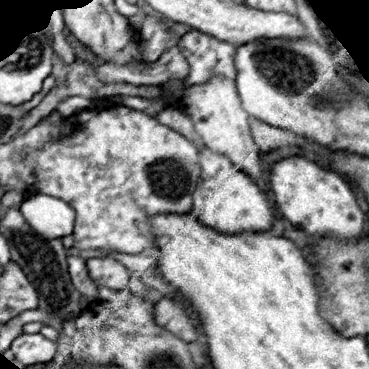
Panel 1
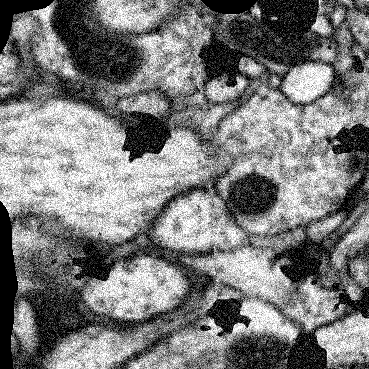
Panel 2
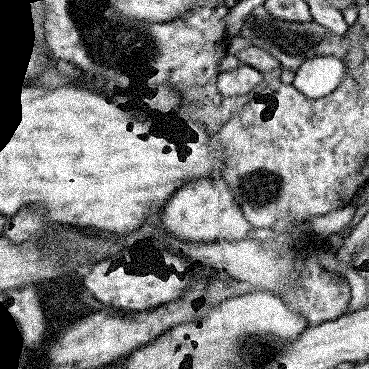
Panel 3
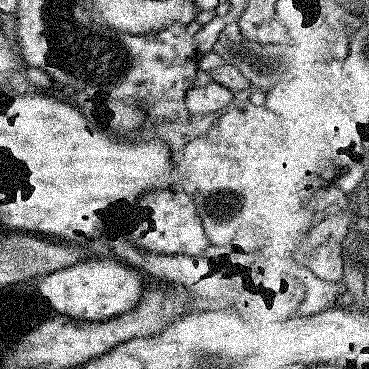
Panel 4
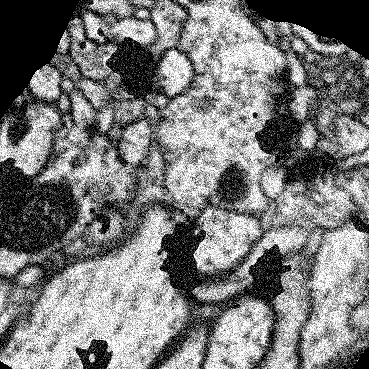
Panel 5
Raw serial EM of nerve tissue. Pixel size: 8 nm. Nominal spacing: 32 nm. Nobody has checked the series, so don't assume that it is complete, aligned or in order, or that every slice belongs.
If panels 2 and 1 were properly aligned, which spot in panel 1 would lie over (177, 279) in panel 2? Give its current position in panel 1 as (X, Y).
(281, 177)

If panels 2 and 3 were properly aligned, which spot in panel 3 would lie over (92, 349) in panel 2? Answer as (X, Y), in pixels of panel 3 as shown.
(95, 337)

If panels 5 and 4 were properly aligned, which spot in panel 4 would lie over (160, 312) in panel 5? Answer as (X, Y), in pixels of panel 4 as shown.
(75, 209)

